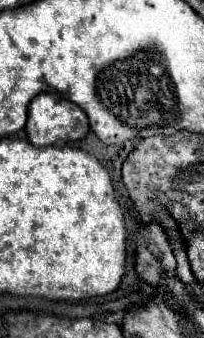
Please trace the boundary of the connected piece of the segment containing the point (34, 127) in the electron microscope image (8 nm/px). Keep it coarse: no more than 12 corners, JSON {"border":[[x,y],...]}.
{"border":[[63,94],[29,104],[25,132],[33,146],[85,138],[89,120]]}

